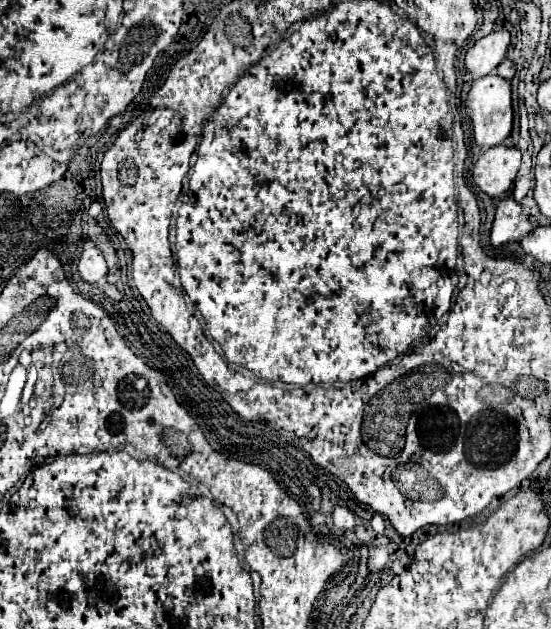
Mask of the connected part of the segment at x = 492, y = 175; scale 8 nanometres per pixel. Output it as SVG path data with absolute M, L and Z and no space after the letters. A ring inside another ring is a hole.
M494 146L480 154L472 168L474 184L490 198L502 196L514 182L520 168L520 150L510 146Z

